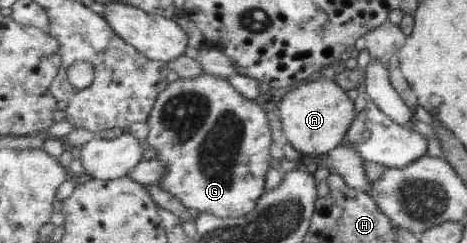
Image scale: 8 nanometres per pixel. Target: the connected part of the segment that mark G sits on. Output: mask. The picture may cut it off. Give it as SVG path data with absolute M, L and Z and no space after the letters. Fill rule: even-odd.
M207 73L198 75L194 78L181 78L170 83L168 89L165 89L157 101L157 105L153 109L149 120L148 126L150 132L146 141L153 149L156 150L156 157L167 164L166 176L162 177L162 180L158 185L168 193L177 197L185 208L197 209L199 214L208 213L209 215L216 215L223 218L242 218L244 215L251 213L257 207L258 201L261 196L266 192L266 175L271 170L271 153L269 153L269 147L273 143L273 137L271 137L271 125L269 125L269 119L267 119L267 113L263 110L262 105L257 105L254 100L245 98L243 94L239 93L228 78L221 77L220 75L209 75Z

